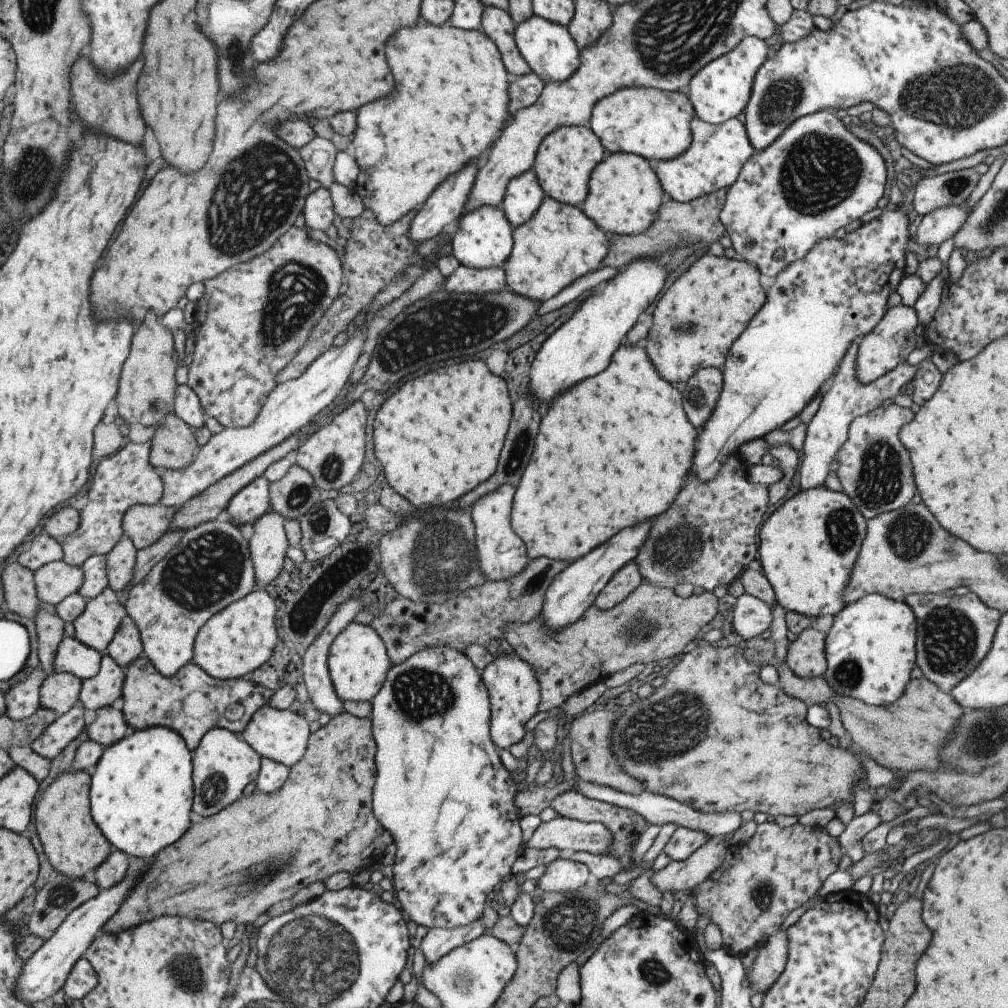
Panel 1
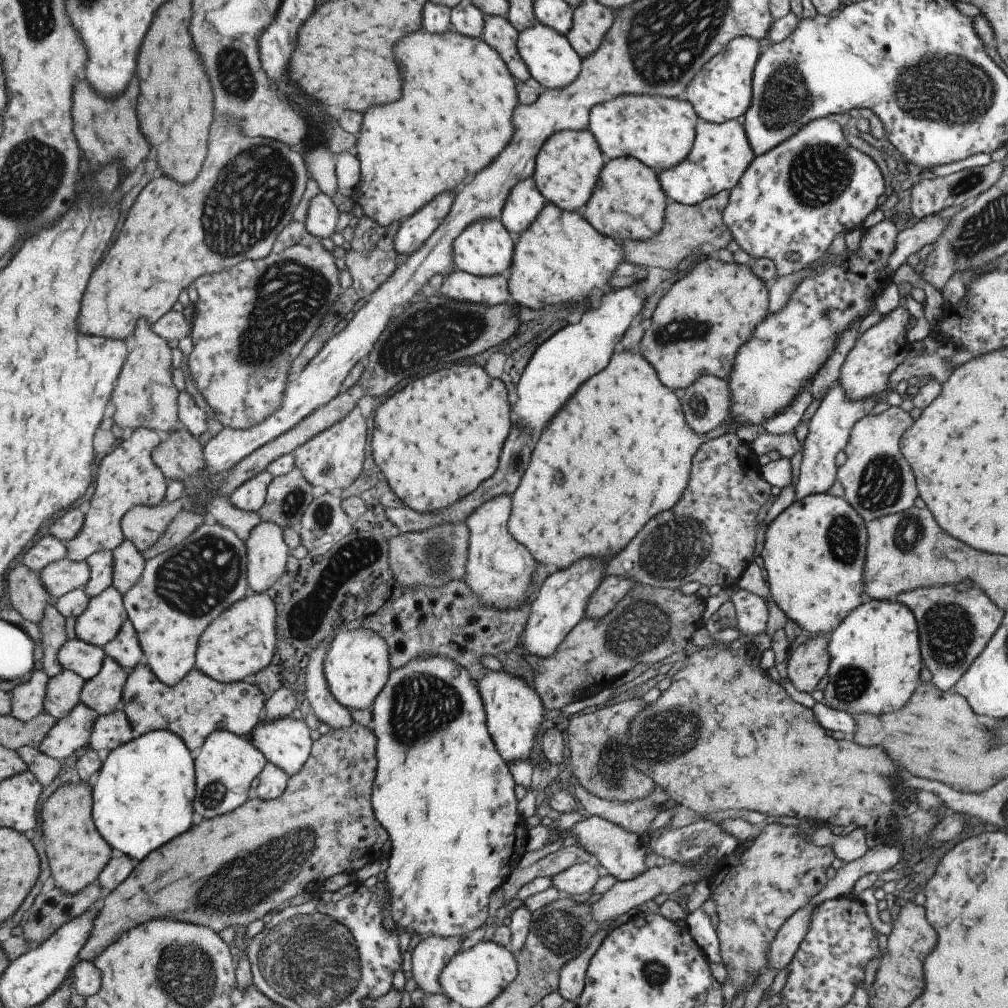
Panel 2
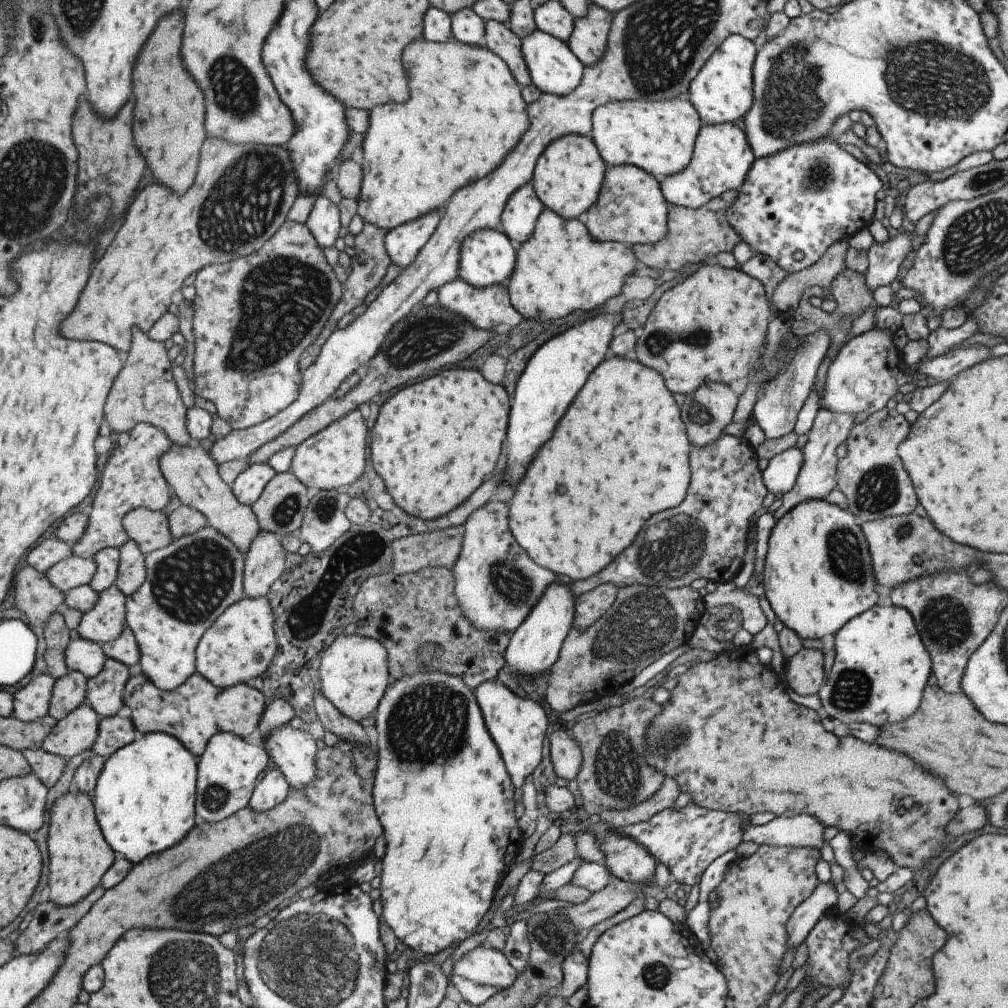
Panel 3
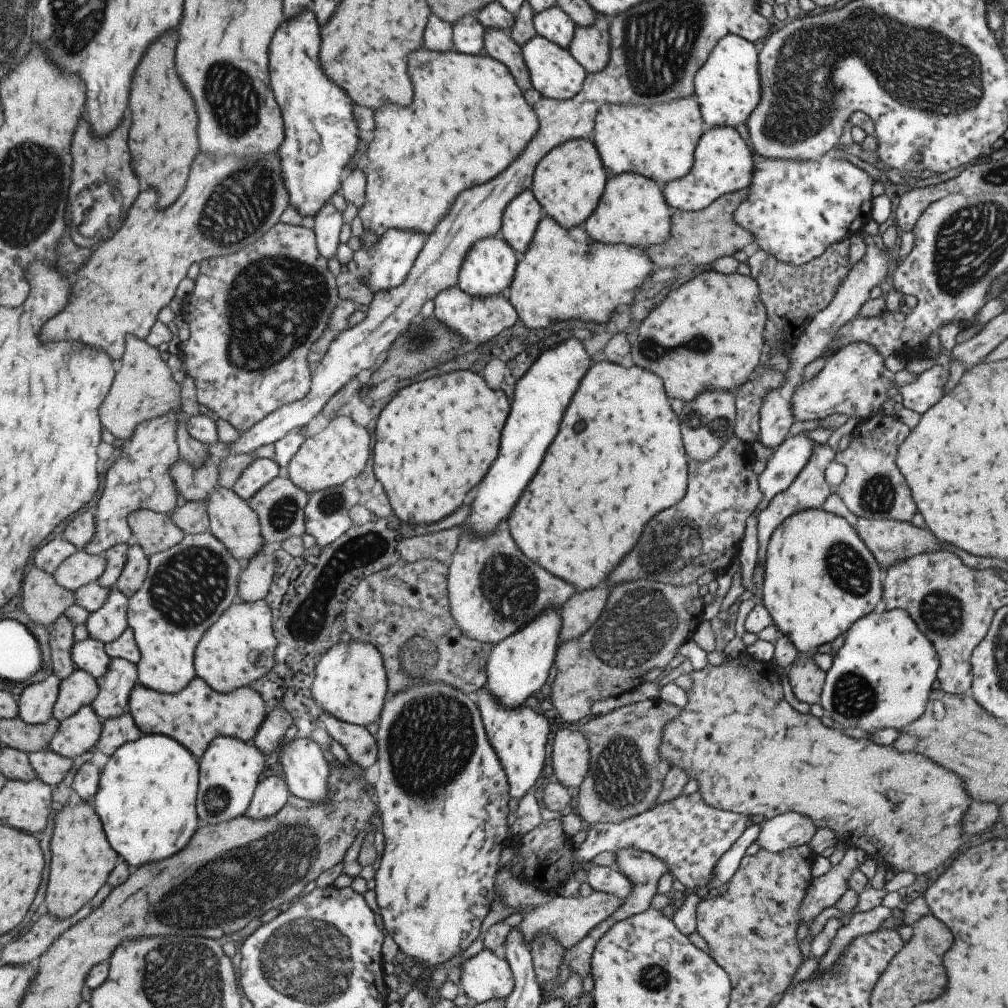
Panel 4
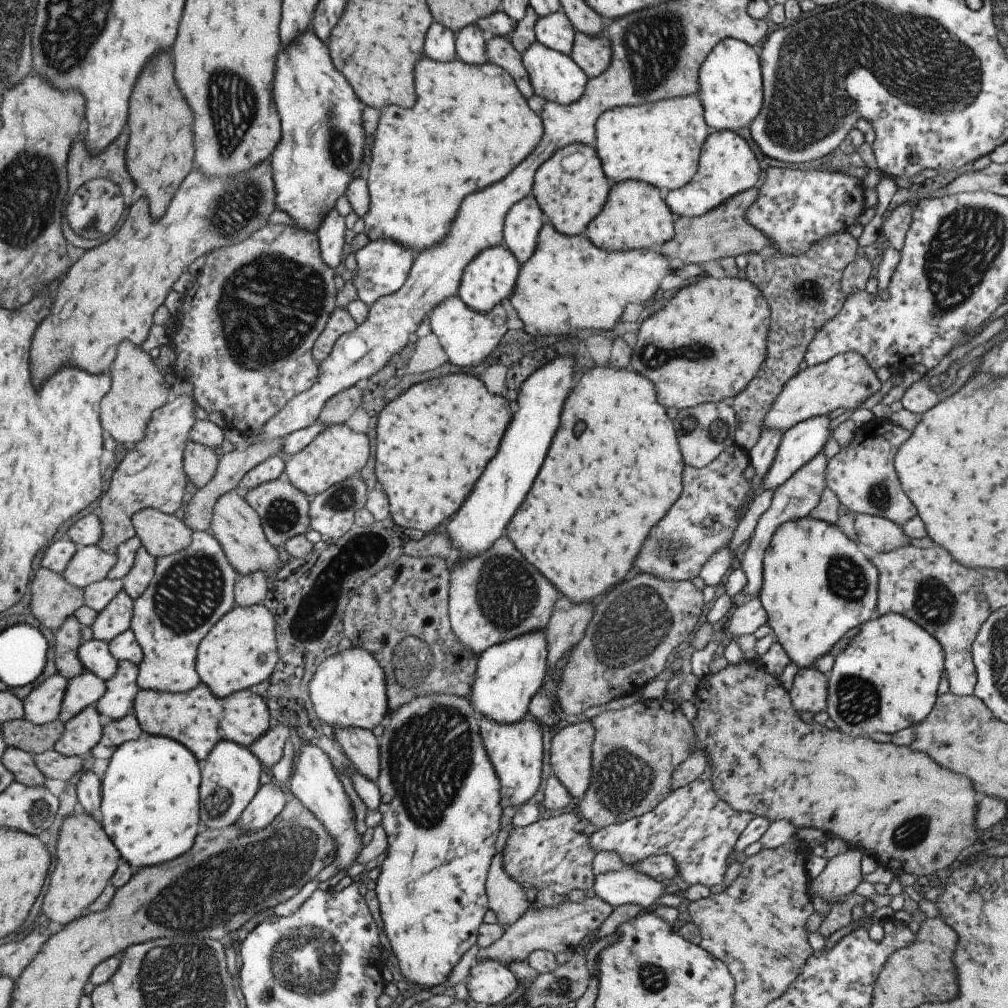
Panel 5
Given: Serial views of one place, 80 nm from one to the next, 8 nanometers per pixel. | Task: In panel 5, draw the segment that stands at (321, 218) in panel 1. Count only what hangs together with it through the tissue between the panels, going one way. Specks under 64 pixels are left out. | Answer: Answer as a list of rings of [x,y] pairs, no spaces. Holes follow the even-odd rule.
[[[333,208],[321,219],[318,227],[314,230],[318,238],[321,260],[331,270],[334,270],[341,260],[345,229],[344,218]]]

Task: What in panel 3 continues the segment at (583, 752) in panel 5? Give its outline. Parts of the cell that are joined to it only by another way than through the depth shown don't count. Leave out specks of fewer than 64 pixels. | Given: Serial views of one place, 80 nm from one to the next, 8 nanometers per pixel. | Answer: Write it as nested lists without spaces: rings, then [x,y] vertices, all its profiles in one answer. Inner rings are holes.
[[[553,731],[548,737],[550,761],[556,778],[573,780],[582,759],[580,750],[565,731]]]

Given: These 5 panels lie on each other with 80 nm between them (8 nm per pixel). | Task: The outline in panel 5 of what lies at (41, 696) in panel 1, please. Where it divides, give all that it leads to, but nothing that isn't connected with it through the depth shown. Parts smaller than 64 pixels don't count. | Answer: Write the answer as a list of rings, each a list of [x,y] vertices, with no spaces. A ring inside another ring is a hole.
[[[87,670],[81,671],[66,681],[67,684],[57,713],[57,719],[63,724],[83,710],[83,707],[94,705],[105,690],[104,681]]]

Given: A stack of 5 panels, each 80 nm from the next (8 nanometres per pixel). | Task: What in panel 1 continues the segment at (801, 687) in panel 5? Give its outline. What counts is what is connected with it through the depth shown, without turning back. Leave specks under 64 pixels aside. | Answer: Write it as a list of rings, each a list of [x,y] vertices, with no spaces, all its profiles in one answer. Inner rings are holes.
[[[807,627],[796,634],[786,647],[787,666],[800,679],[821,677],[826,669],[824,657],[825,634],[812,627]]]

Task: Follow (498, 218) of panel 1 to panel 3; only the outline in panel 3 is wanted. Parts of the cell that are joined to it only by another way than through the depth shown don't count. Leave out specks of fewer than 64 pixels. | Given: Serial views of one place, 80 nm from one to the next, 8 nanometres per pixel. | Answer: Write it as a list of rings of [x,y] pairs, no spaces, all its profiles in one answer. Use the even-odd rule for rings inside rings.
[[[477,229],[470,232],[459,247],[457,274],[467,284],[483,288],[492,284],[505,284],[515,264],[516,245],[500,229]]]

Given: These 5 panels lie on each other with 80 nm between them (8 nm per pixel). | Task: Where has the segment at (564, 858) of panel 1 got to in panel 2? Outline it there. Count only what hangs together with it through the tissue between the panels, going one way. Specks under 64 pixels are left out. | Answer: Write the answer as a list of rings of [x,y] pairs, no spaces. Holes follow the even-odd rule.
[[[579,863],[550,877],[550,886],[565,894],[583,894],[600,878],[594,865]]]

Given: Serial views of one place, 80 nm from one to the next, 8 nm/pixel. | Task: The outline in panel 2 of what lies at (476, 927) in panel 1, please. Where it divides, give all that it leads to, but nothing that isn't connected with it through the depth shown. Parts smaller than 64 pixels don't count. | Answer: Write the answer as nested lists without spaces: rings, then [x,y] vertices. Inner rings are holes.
[[[428,935],[412,950],[412,978],[416,988],[425,992],[440,992],[437,982],[442,966],[457,952],[462,942],[461,935],[450,937]]]

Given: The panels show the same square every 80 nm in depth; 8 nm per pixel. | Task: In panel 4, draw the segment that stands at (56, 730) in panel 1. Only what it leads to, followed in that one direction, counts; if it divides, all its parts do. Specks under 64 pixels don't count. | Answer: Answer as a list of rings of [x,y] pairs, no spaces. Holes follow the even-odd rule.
[[[90,705],[80,706],[59,722],[48,749],[70,759],[91,750],[99,738],[101,721]]]

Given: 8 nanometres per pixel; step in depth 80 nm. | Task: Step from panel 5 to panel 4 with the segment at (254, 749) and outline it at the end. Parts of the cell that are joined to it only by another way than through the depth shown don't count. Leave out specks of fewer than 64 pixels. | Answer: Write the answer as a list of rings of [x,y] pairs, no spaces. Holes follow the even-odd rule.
[[[272,708],[264,716],[252,738],[256,749],[259,749],[263,754],[278,749],[278,746],[283,742],[283,736],[286,736],[285,730],[292,725],[291,717],[284,708]]]

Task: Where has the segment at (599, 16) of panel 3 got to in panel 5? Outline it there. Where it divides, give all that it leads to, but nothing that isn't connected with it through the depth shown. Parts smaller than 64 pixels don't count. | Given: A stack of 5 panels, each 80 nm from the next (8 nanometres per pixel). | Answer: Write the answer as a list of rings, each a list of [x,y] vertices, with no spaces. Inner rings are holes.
[[[575,31],[569,56],[586,74],[587,78],[597,77],[601,71],[607,68],[610,62],[609,39],[604,31],[593,36],[587,36],[582,32]]]

